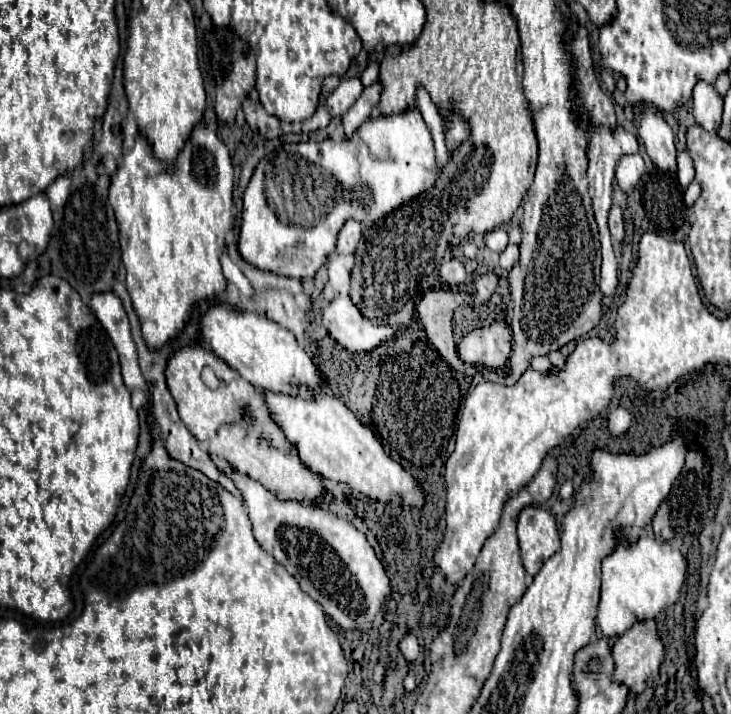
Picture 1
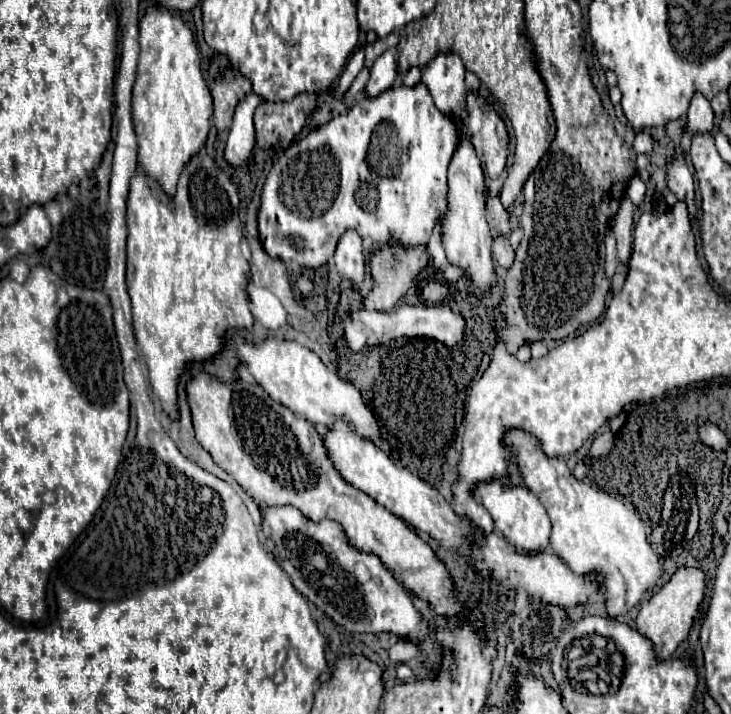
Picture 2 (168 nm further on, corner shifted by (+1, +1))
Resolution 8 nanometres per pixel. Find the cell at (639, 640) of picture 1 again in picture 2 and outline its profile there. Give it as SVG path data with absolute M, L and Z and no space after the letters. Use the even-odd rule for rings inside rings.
M683 567L671 577L671 581L665 587L659 589L659 593L655 593L639 609L639 615L635 619L635 629L645 639L649 639L653 643L657 659L661 659L661 661L669 659L675 653L675 649L679 647L679 643L689 635L691 623L693 623L693 619L697 615L703 593L705 593L705 573L701 569Z

